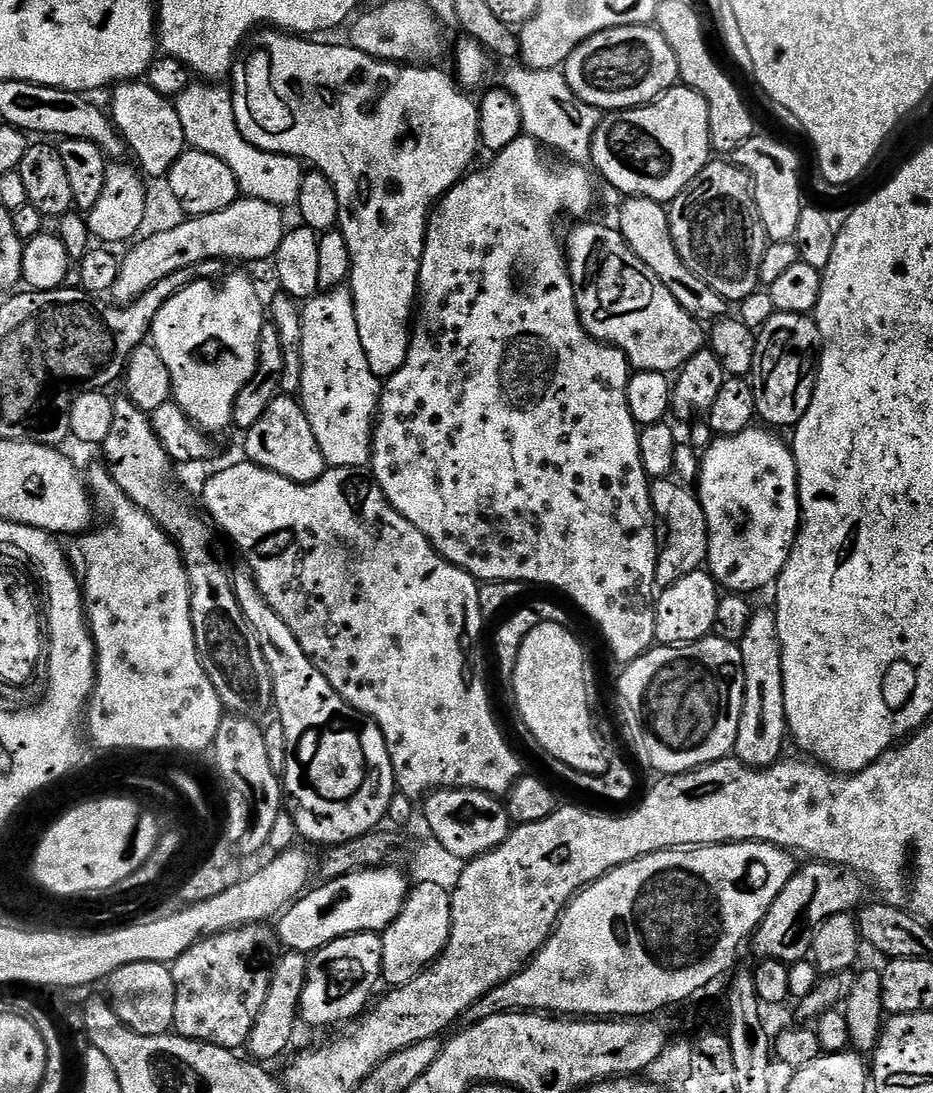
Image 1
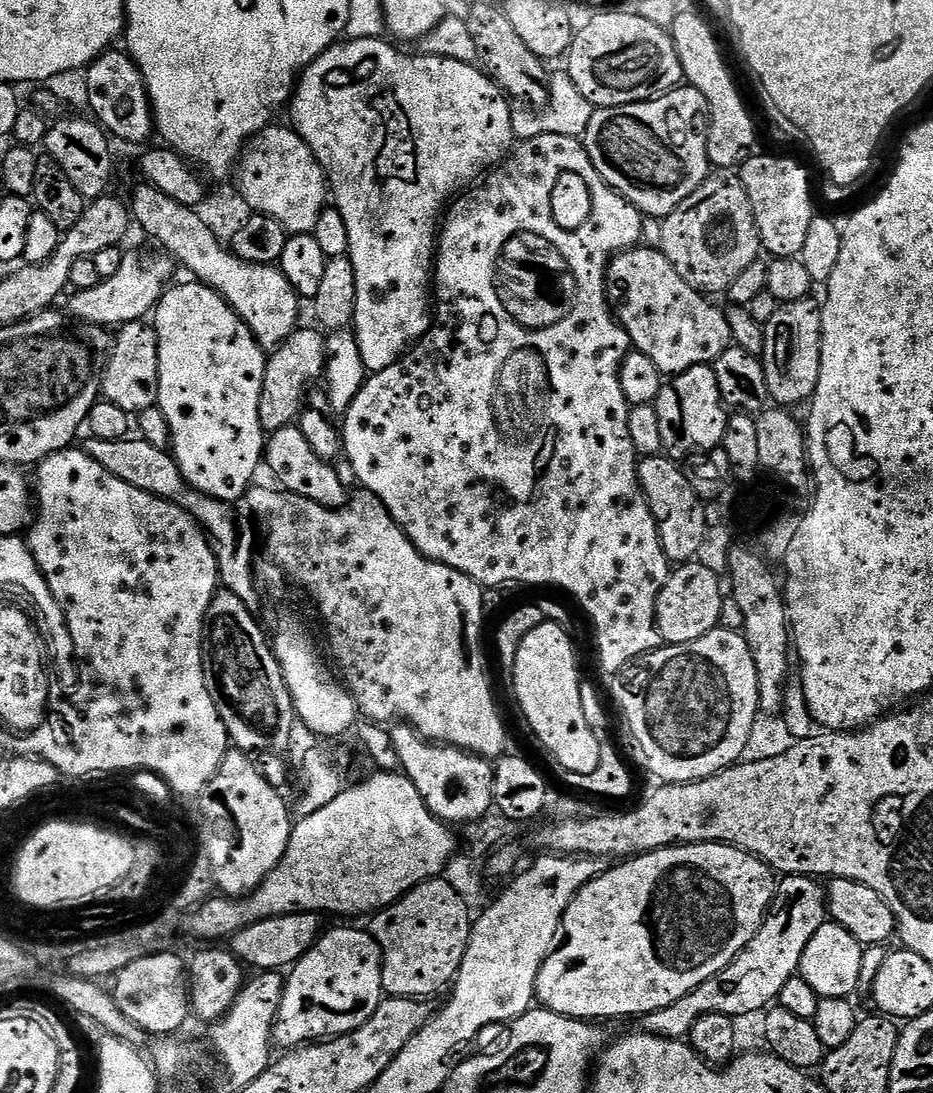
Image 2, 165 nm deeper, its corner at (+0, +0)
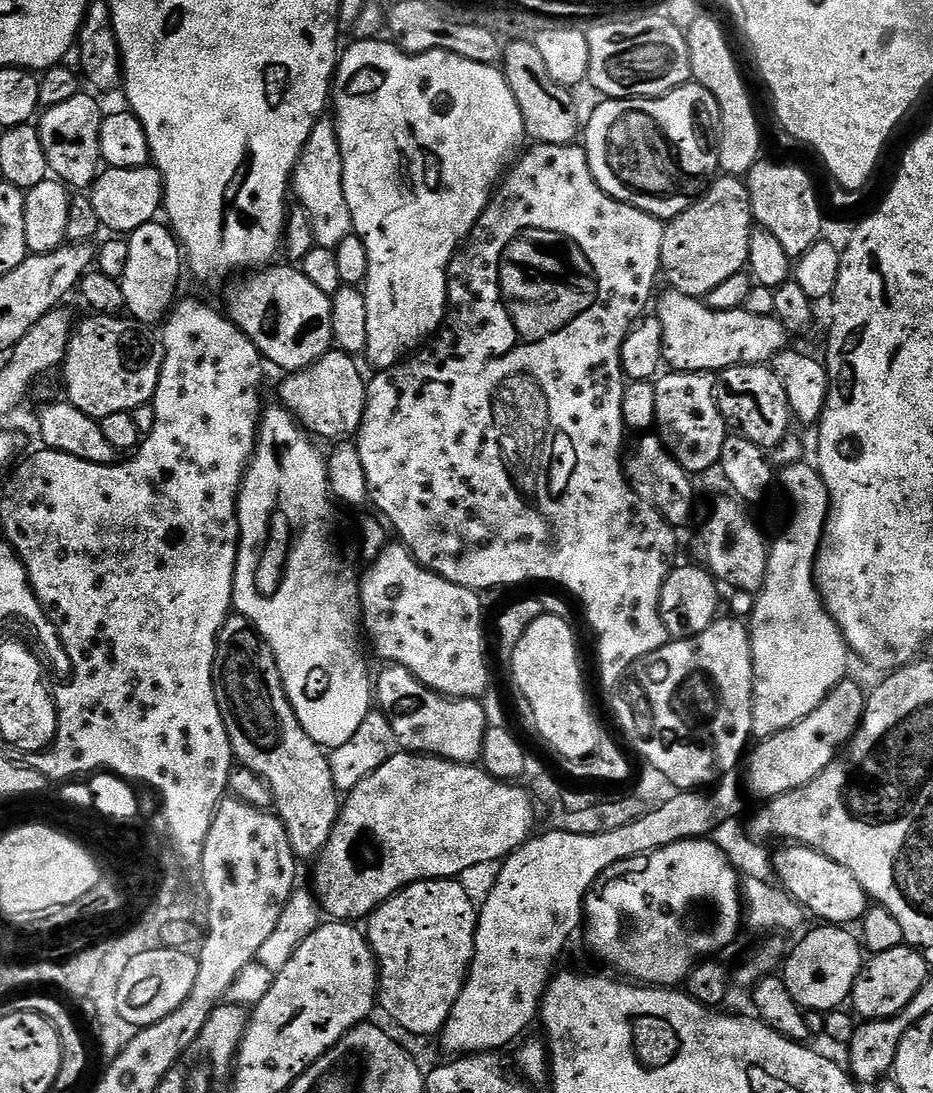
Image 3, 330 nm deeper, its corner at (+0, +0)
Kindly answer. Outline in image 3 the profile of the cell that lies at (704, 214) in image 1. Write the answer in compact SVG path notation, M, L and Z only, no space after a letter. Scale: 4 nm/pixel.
M727 174L713 180L703 195L693 200L688 209L667 221L660 255L660 270L663 279L668 279L667 287L673 292L681 292L687 296L707 298L714 286L722 286L726 278L734 278L734 274L745 271L753 227L747 183L741 177Z

